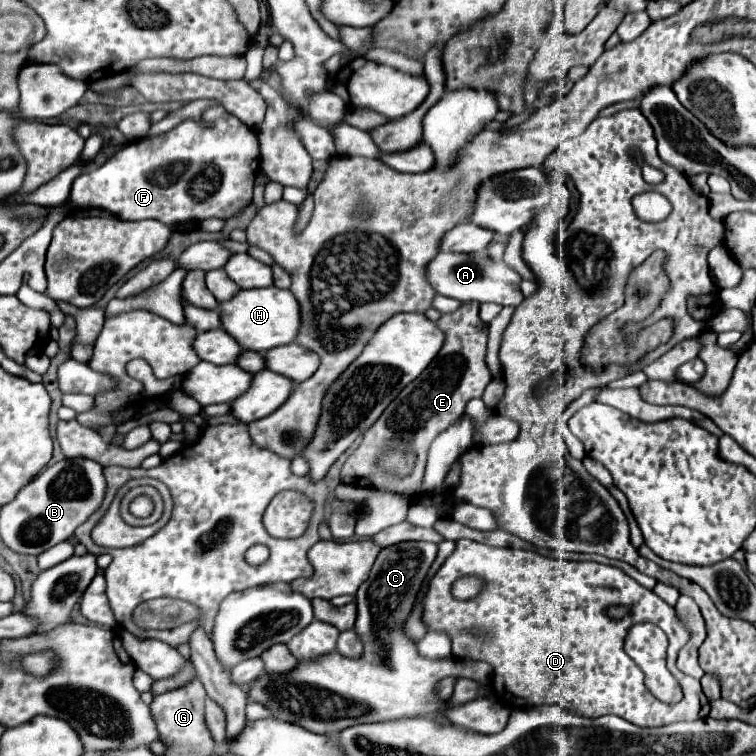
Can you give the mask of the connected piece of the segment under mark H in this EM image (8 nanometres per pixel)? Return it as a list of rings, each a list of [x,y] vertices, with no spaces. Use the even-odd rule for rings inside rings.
[[[276,286],[256,288],[256,290],[240,290],[234,298],[220,302],[218,306],[222,328],[244,348],[254,352],[268,352],[270,348],[284,346],[294,342],[296,332],[300,328],[300,306],[290,290],[282,290]]]

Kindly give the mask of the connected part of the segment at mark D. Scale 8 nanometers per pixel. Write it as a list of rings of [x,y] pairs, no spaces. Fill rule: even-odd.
[[[458,540],[456,550],[448,556],[442,568],[446,570],[438,570],[436,576],[430,580],[430,588],[424,600],[424,622],[430,626],[430,630],[442,630],[450,634],[452,655],[456,658],[488,662],[493,668],[491,681],[494,691],[505,698],[508,697],[508,701],[502,702],[510,708],[521,710],[530,706],[560,704],[568,710],[594,718],[602,714],[616,714],[636,726],[648,728],[666,726],[678,720],[702,718],[702,708],[709,702],[708,699],[704,696],[700,684],[694,682],[694,678],[678,672],[676,668],[678,650],[688,640],[686,628],[678,622],[672,606],[668,606],[652,590],[638,586],[638,582],[634,582],[622,570],[598,562],[546,558],[532,550],[494,548],[474,540]],[[466,574],[476,574],[484,578],[486,588],[472,600],[456,600],[450,592],[450,586],[456,578]],[[616,605],[628,608],[628,614],[624,618],[614,620],[606,614],[607,608]],[[636,622],[655,623],[668,634],[668,670],[682,686],[684,700],[680,704],[672,706],[656,700],[644,686],[642,670],[624,652],[624,636],[628,628]]]

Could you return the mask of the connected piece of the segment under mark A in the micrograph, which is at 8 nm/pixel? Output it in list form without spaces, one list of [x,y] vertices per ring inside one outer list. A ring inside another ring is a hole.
[[[438,252],[434,260],[426,266],[426,280],[430,286],[448,298],[456,298],[460,302],[494,302],[500,306],[518,306],[518,286],[520,276],[510,270],[504,262],[494,262],[480,254],[454,254],[454,252]]]

